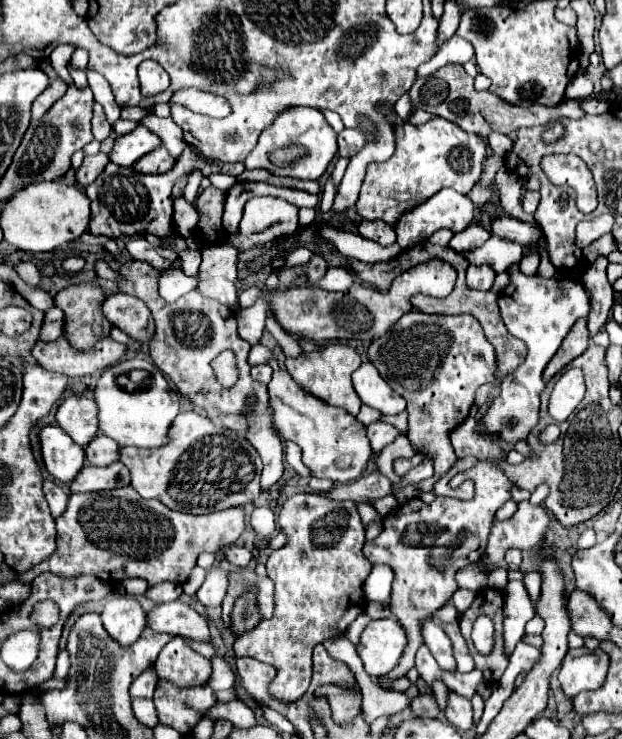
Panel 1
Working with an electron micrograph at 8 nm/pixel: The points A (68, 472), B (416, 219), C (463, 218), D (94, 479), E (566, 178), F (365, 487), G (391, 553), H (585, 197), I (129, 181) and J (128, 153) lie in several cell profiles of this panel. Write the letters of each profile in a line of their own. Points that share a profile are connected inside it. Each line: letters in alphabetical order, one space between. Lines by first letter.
A
B C
D
E H
F
G
I
J

